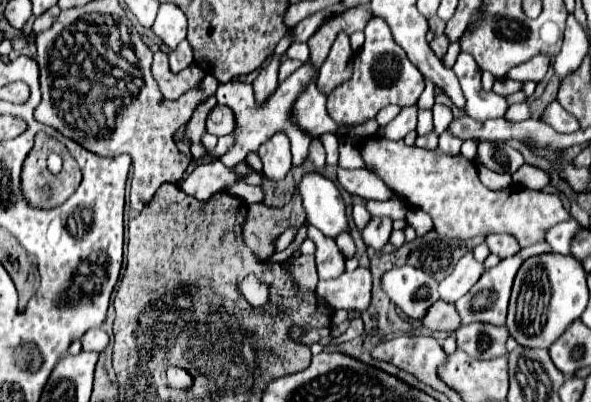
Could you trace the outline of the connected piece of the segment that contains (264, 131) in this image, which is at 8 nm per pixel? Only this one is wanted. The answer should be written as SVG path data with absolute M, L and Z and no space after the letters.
M308 61L306 65L302 63L286 81L282 81L276 89L276 93L264 103L264 105L256 105L254 101L254 91L252 91L252 85L248 83L242 83L238 79L232 79L228 83L220 83L218 85L218 91L216 91L216 99L218 103L222 105L228 105L232 107L234 115L236 115L236 145L224 153L220 157L220 161L226 165L226 167L234 167L236 163L244 161L246 153L250 151L258 151L260 143L264 143L266 139L270 139L272 135L276 133L284 133L288 135L290 139L290 145L292 145L292 163L294 165L302 165L302 161L306 161L306 155L308 155L308 147L310 147L310 141L314 139L312 135L306 135L306 131L302 131L296 123L294 123L294 99L298 99L298 95L302 95L302 91L306 89L306 83L310 83L310 79L316 79L318 75L318 69Z

